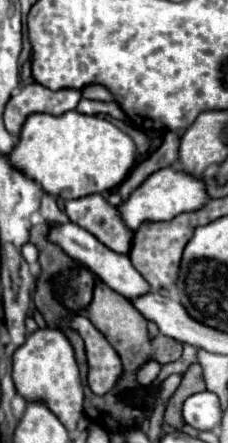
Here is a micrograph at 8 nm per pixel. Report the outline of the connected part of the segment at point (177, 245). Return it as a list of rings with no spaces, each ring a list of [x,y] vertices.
[[[191,211],[191,213],[181,213],[171,221],[141,225],[141,229],[137,229],[137,233],[133,235],[133,241],[131,241],[129,259],[153,291],[169,289],[173,285],[173,281],[177,281],[177,265],[181,261],[183,247],[187,245],[187,241],[193,235],[197,225],[199,225],[199,211]]]

